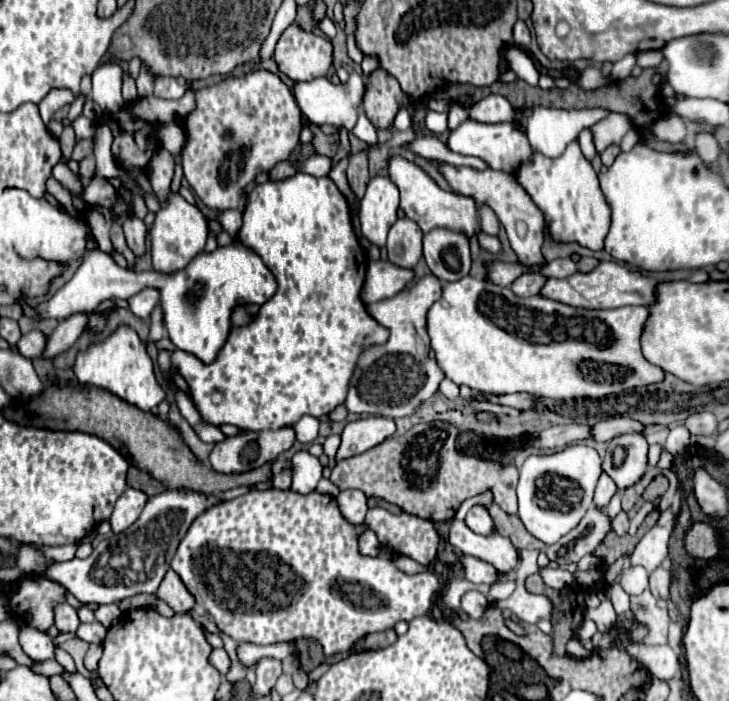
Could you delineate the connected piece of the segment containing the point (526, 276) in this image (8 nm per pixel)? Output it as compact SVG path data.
M527 271L523 275L519 275L513 283L511 283L511 291L519 297L529 297L529 295L537 295L541 291L541 287L545 285L547 277L537 273L537 271Z

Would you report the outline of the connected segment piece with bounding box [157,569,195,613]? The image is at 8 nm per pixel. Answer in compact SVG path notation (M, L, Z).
M171 569L165 575L165 579L157 591L157 597L163 599L177 613L185 613L195 607L195 597L187 591L187 587L179 579L179 575Z

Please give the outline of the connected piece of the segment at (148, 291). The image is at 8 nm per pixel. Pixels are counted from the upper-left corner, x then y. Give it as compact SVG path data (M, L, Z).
M145 287L143 291L139 291L137 295L133 295L129 299L129 309L133 315L141 317L141 319L147 319L153 311L153 307L157 305L159 301L159 289L153 289L153 287Z

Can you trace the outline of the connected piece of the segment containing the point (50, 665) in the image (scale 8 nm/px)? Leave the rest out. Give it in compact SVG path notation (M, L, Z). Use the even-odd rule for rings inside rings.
M47 660L45 663L37 663L32 665L31 669L35 671L35 673L47 675L47 677L61 675L64 671L64 668L56 660Z

